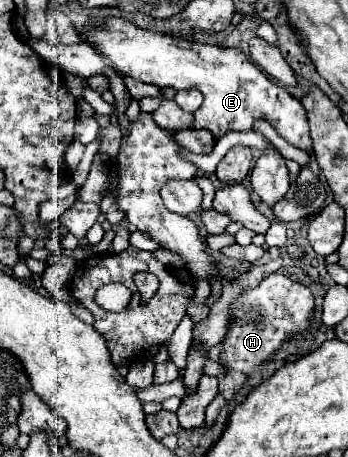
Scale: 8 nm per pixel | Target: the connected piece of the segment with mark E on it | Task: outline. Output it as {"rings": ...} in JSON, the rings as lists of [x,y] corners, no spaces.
{"rings":[[[92,17],[88,19],[86,27],[86,43],[98,49],[104,57],[108,57],[114,67],[124,75],[132,77],[142,83],[152,83],[160,89],[174,87],[174,89],[198,89],[204,95],[204,103],[198,113],[194,113],[196,123],[194,129],[208,129],[214,133],[216,139],[220,139],[228,131],[250,131],[254,121],[266,119],[272,123],[272,127],[292,145],[312,151],[312,141],[310,141],[310,131],[308,131],[308,121],[306,121],[306,111],[300,101],[296,101],[284,87],[276,85],[270,81],[250,59],[242,49],[228,49],[220,45],[208,45],[208,43],[198,43],[198,41],[186,41],[178,39],[172,35],[164,33],[154,33],[148,29],[136,27],[132,21],[126,21],[122,17]]]}

